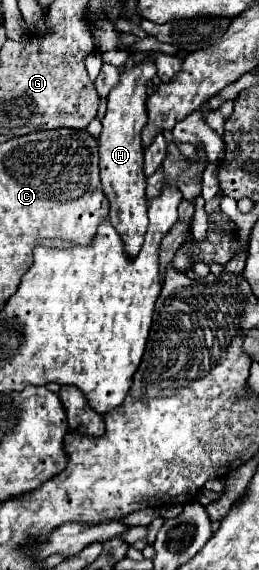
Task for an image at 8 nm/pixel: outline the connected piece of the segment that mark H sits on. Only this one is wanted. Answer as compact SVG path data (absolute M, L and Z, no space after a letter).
M150 58L134 68L126 68L120 74L120 84L108 96L108 110L102 120L102 134L98 138L100 150L100 178L104 194L110 202L110 224L118 230L126 254L136 256L148 226L148 200L146 200L146 176L142 170L144 150L140 132L146 126L146 84L156 76L156 66Z

